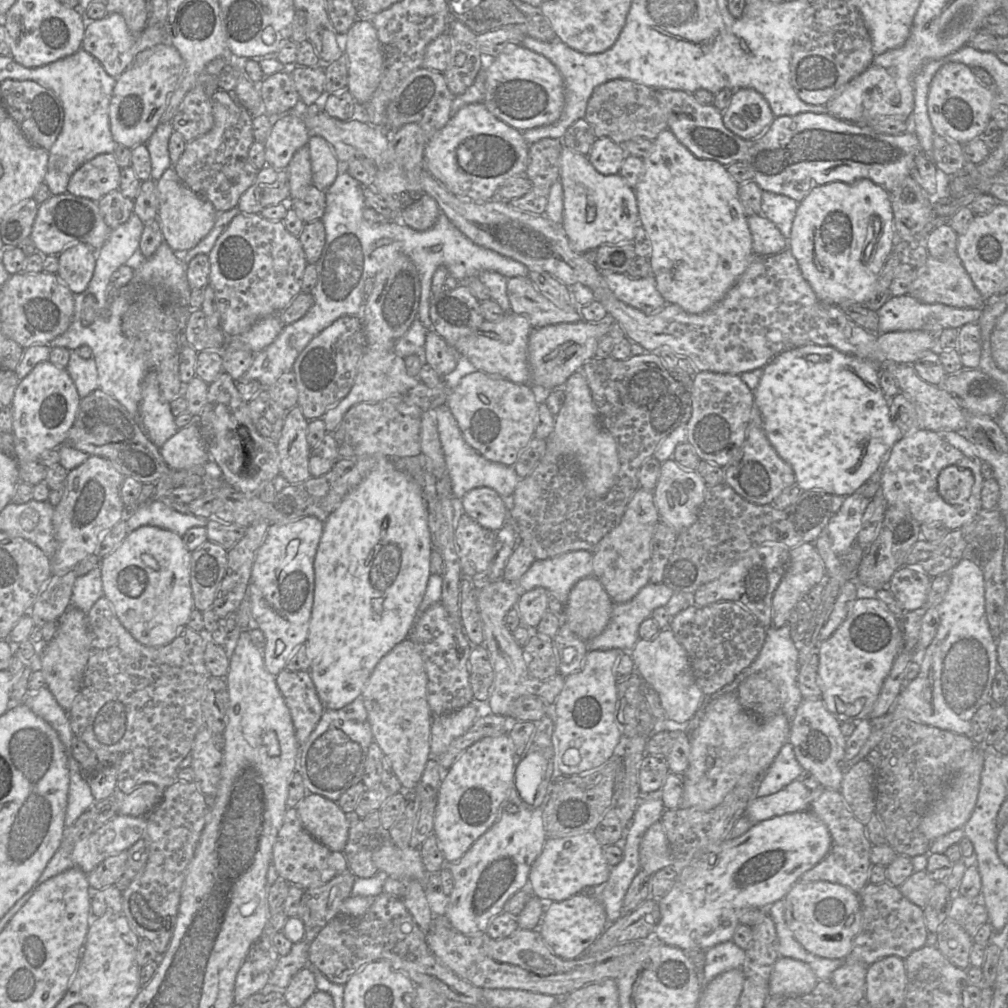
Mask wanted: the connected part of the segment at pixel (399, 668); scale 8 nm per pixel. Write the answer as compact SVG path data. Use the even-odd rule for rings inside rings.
M407 638L380 659L361 694L374 742L385 754L403 790L416 789L431 758L433 714L427 701L427 681L422 656Z

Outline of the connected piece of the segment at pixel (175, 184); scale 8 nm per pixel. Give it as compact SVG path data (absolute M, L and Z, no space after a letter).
M170 167L156 181L158 216L163 239L173 251L189 251L213 228L218 212L211 202L188 188Z

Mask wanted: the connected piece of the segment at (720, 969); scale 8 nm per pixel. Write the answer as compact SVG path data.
M732 940L719 943L705 951L705 966L702 989L719 974L741 968L745 951Z

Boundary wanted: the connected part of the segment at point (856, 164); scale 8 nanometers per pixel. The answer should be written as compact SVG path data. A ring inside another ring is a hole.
M653 89L655 97L667 117L668 130L698 159L715 160L725 167L735 162L748 163L753 171L753 181L762 191L788 196L800 203L809 192L834 181L853 184L860 179L869 179L891 192L907 176L911 175L914 158L922 152L919 140L909 129L898 135L875 132L867 125L856 125L838 119L828 113L805 112L795 116L775 117L767 130L753 140L745 140L727 129L723 123L723 111L712 104L701 104L691 93L669 89Z

